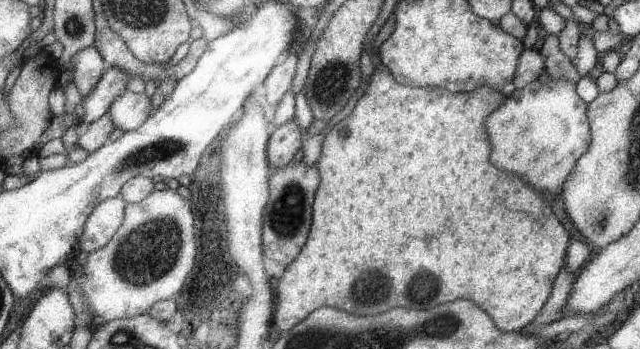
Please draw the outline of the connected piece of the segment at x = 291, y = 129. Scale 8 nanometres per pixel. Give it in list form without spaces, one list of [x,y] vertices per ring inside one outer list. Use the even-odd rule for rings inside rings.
[[[295,119],[273,127],[266,147],[266,161],[272,170],[282,169],[292,163],[303,143],[302,129]]]

